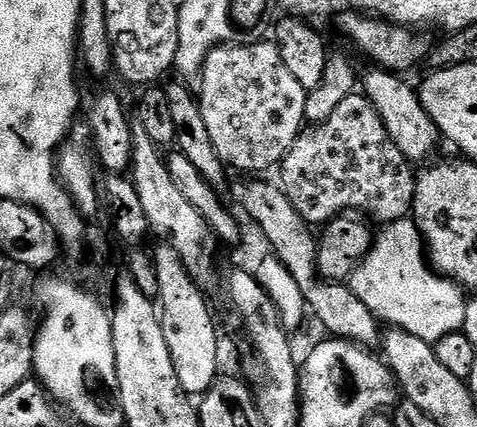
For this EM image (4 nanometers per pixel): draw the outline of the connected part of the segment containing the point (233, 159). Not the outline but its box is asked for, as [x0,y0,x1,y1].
[198,40,308,170]

